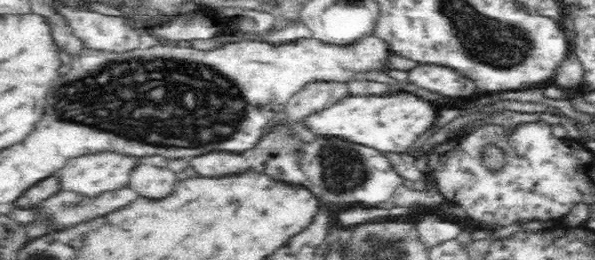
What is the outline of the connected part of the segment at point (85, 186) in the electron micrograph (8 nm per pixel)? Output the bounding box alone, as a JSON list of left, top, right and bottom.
[59,152,141,196]

